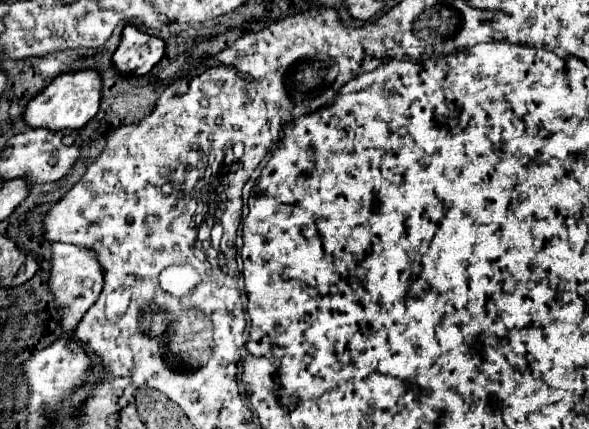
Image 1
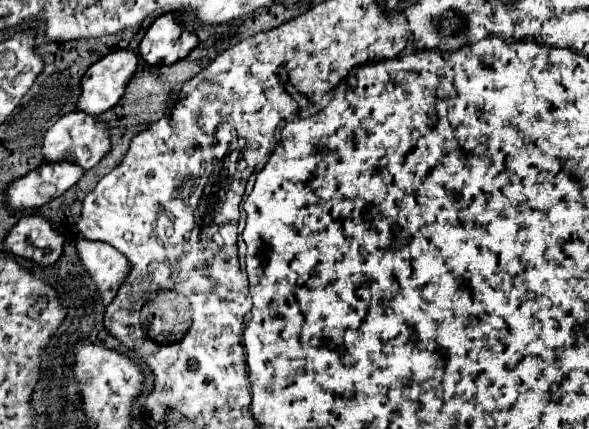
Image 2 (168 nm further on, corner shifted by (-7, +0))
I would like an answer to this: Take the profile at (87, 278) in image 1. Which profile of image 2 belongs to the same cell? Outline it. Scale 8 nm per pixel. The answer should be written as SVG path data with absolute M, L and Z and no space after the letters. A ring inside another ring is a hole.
M84 238L76 242L76 248L84 268L90 272L96 288L100 290L102 302L108 306L130 274L130 262L126 262L126 256L106 242L92 242Z

